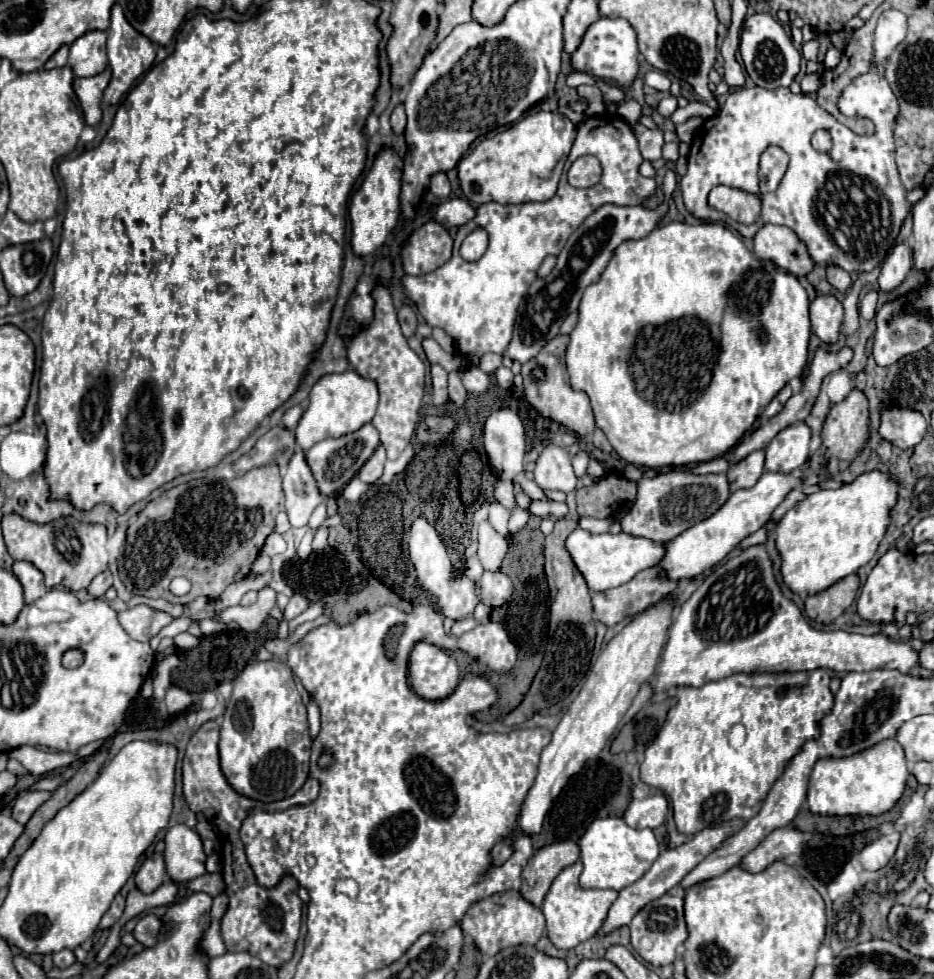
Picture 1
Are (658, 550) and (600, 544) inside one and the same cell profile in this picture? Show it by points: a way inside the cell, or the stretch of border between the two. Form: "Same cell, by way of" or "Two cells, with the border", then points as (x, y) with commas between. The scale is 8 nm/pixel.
Same cell, by way of (604, 558)

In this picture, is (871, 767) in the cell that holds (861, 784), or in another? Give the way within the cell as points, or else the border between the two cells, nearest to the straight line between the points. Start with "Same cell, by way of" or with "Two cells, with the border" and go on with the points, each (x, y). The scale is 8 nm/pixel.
Same cell, by way of (870, 776)

